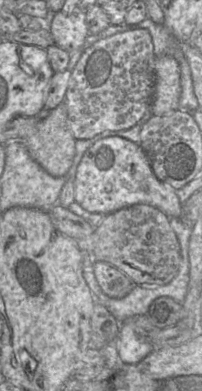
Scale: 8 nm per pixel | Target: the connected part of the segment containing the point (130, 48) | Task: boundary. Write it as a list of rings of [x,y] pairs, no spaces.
[[[131,28],[85,45],[71,71],[64,98],[67,126],[76,140],[90,140],[104,131],[127,130],[153,116],[150,104],[156,57],[147,29]]]

